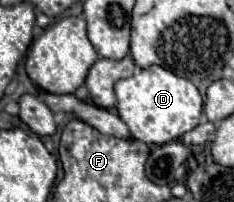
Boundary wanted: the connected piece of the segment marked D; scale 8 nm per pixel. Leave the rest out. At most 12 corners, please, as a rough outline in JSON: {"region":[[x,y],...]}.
{"region":[[161,66],[115,84],[135,140],[163,146],[203,112],[195,84]]}

